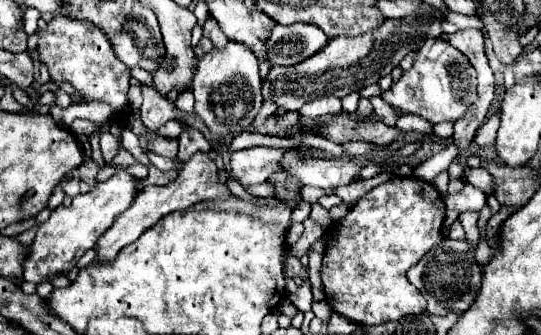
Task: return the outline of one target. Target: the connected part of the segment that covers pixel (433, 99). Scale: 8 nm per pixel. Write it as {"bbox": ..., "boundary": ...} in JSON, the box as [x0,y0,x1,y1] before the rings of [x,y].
{"bbox":[382,38,476,124],"boundary":[[[430,38],[416,52],[414,66],[406,70],[388,92],[382,94],[382,100],[408,114],[418,114],[430,124],[460,120],[466,114],[466,108],[470,108],[470,104],[476,100],[476,72],[470,60],[450,42],[442,38]]]}

